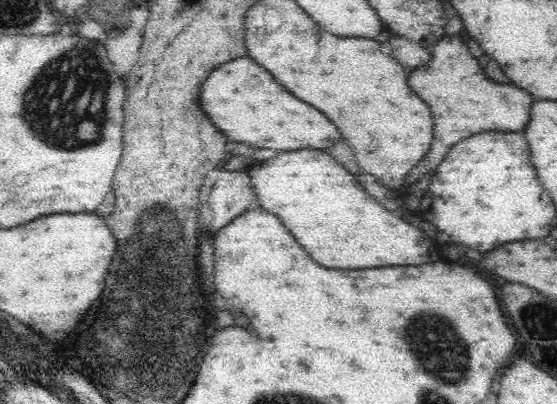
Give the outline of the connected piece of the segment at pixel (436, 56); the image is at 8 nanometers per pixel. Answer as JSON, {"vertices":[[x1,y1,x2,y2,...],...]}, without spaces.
{"vertices":[[443,36,431,52,431,60,421,66,425,74,411,74,409,86,429,104,435,122,435,138,431,144,429,156,413,168,409,180,404,184,411,184,419,180,423,174,435,170,447,150,451,150,459,140,469,138,481,130,503,130,503,132,521,132,529,122,531,112,531,96,517,88,515,84,495,84,489,80,479,62,469,54,469,48,461,36]]}

